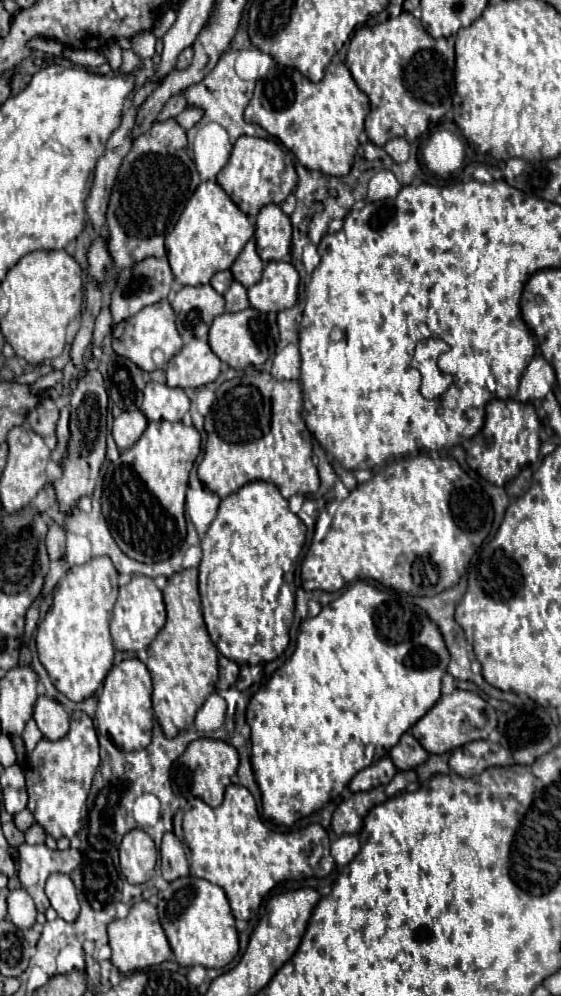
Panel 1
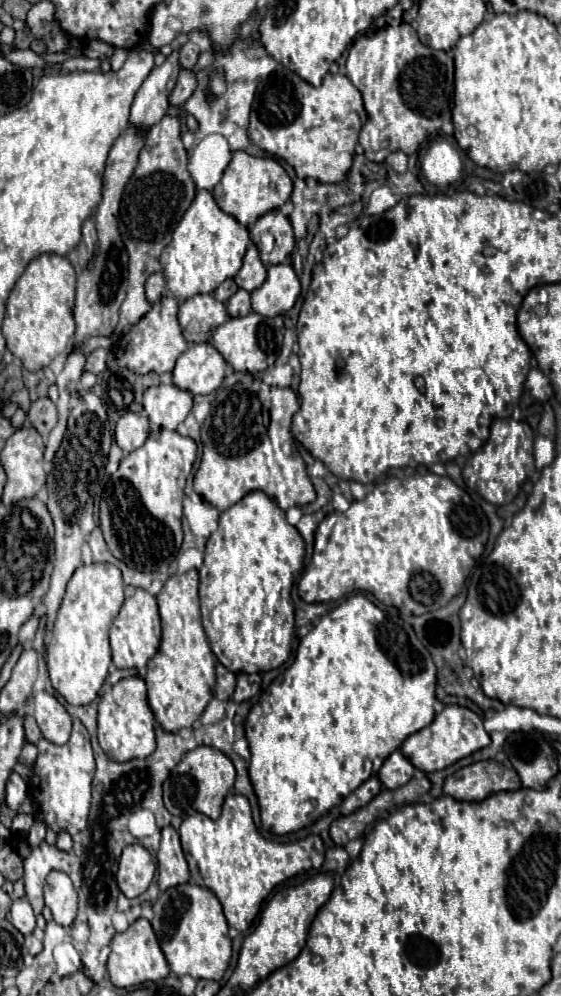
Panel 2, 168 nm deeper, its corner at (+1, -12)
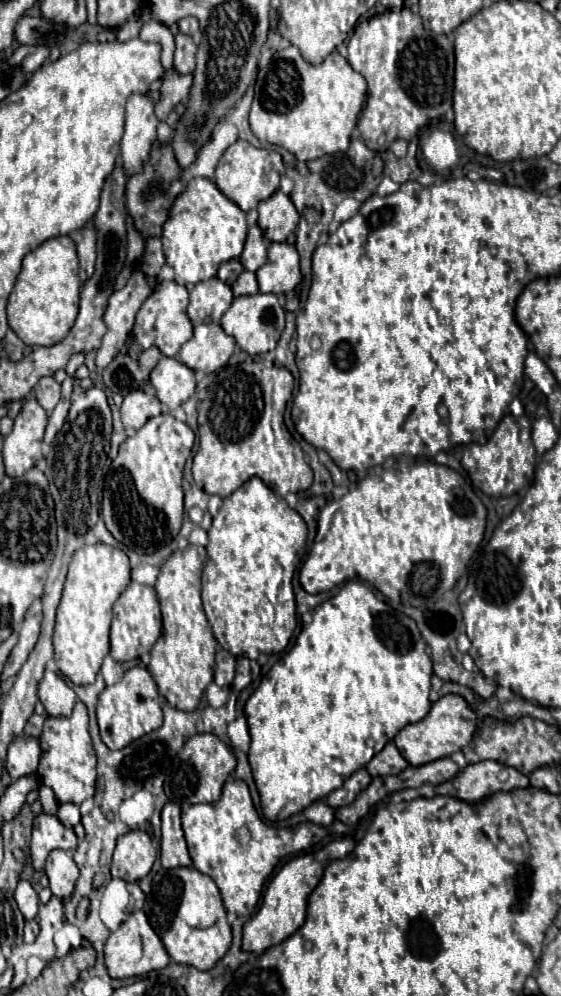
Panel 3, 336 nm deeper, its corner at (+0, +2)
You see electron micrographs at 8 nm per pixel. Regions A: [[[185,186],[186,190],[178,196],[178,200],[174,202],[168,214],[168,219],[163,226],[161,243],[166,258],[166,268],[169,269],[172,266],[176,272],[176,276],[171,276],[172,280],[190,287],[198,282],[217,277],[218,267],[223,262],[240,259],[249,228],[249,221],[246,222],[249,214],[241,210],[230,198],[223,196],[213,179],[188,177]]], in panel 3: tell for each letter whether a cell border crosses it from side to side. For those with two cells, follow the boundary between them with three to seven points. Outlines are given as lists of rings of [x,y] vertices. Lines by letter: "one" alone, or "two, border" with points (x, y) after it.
A: one

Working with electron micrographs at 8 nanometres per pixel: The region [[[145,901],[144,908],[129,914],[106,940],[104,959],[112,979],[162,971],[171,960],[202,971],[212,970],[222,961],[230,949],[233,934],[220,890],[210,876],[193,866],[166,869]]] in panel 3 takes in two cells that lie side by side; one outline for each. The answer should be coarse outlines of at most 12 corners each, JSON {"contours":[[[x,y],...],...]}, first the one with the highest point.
{"contours":[[[166,869],[143,911],[173,962],[212,970],[233,934],[220,890]],[[143,909],[105,945],[112,979],[162,971],[171,962]]]}

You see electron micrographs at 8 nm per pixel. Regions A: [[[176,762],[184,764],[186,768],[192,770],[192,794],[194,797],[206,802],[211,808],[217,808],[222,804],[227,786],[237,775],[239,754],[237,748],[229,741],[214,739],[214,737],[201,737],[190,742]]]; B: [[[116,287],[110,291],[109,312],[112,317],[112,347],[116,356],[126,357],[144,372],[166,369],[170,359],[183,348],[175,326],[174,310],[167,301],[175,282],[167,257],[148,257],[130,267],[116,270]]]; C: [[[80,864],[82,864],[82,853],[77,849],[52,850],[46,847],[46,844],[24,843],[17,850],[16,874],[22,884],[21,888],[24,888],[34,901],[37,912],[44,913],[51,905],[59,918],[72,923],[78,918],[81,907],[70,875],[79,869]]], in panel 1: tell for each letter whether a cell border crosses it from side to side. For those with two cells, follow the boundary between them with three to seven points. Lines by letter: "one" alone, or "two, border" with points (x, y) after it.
A: one
B: two, border (166, 300), (146, 305), (114, 326)
C: two, border (69, 875), (61, 872), (53, 873), (45, 881), (44, 893), (49, 904)

